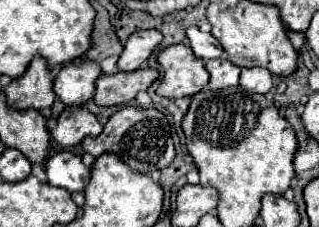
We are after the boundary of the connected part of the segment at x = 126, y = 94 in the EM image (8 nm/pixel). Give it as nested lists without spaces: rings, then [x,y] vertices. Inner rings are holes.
[[[138,68],[134,72],[100,74],[96,80],[94,102],[98,106],[120,106],[136,98],[140,90],[146,90],[158,78],[158,70]]]

